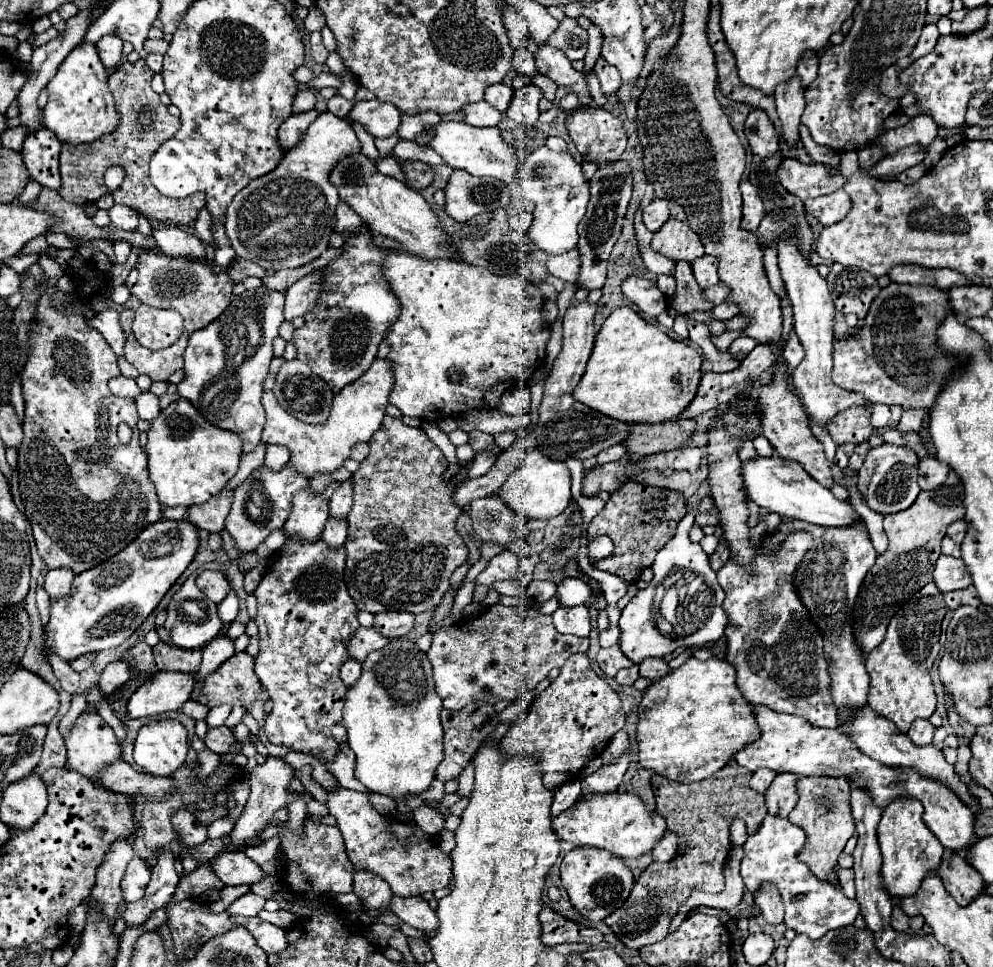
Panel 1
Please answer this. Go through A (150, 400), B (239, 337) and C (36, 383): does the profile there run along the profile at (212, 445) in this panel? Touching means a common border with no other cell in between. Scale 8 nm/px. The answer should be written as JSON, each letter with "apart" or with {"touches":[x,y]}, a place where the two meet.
{"A":{"touches":[155,416]},"B":{"touches":[213,424]},"C":{"touches":[151,480]}}

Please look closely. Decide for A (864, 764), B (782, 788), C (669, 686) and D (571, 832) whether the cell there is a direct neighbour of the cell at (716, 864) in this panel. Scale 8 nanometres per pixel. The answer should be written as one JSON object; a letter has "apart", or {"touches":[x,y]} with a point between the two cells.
{"A":{"touches":[742,766]},"B":{"touches":[765,804]},"C":{"touches":[694,781]},"D":{"touches":[663,818]}}

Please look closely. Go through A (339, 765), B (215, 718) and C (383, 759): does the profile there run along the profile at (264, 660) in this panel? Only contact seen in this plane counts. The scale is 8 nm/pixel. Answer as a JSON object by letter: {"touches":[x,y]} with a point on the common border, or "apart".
{"A":{"touches":[337,748]},"B":"apart","C":{"touches":[342,716]}}

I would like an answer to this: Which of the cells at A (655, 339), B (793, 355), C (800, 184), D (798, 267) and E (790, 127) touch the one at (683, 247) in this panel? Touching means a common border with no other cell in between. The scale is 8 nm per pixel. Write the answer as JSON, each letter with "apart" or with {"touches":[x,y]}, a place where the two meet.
{"A":"apart","B":"apart","C":"apart","D":"apart","E":"apart"}

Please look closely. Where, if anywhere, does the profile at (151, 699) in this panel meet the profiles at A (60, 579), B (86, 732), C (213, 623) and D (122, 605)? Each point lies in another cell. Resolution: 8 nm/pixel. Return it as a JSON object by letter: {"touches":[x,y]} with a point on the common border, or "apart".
{"A":"apart","B":"apart","C":"apart","D":"apart"}

